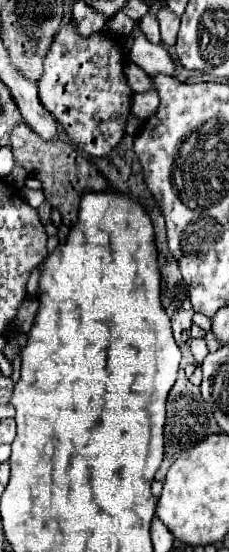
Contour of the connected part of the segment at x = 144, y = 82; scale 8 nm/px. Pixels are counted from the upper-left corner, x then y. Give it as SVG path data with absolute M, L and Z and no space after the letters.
M126 63L126 77L130 87L134 89L134 93L148 93L148 91L156 91L152 79L134 63Z

